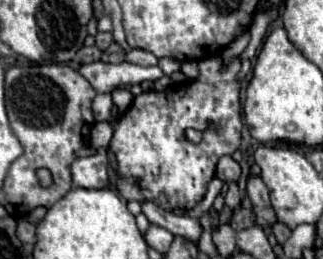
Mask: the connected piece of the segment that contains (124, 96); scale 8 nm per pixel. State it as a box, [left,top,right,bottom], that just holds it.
[111,89,133,113]

